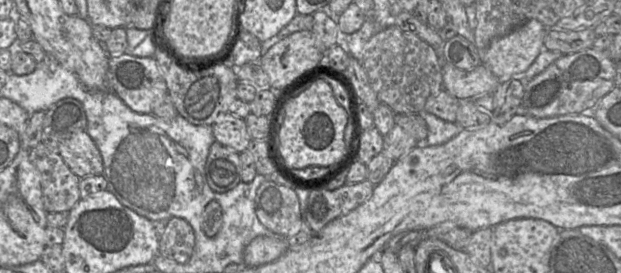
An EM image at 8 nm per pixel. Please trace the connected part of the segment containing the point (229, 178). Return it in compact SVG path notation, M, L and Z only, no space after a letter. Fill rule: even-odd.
M214 141L205 163L208 186L217 193L228 192L241 182L239 153Z

